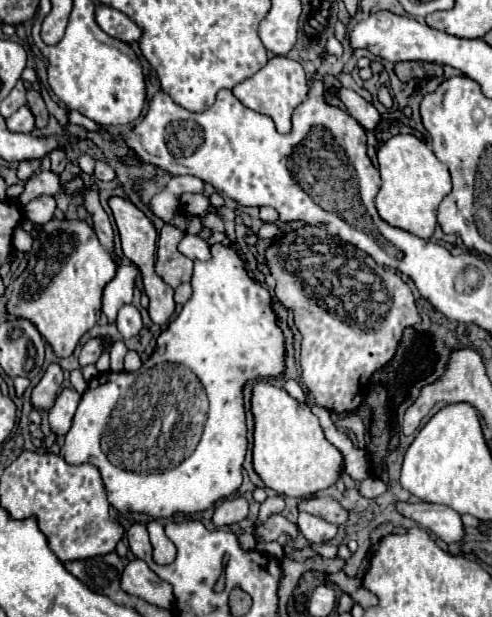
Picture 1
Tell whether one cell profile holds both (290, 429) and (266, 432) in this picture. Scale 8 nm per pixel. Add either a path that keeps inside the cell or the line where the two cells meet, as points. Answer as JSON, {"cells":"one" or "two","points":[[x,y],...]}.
{"cells":"one","points":[[278,428]]}

